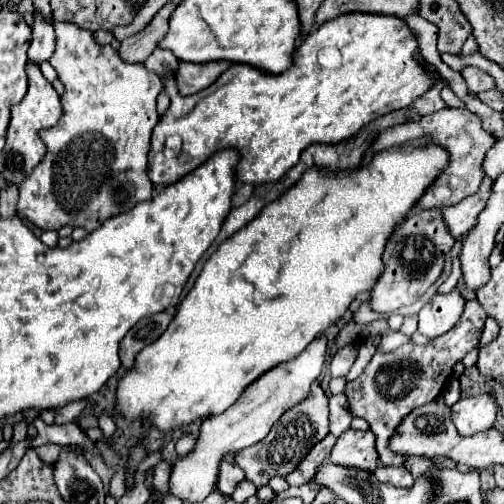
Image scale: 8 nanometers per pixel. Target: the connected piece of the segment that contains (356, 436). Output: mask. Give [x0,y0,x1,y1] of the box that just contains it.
[328,431,378,471]

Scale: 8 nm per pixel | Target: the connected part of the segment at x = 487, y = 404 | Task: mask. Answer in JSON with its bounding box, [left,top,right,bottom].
[452,393,498,437]

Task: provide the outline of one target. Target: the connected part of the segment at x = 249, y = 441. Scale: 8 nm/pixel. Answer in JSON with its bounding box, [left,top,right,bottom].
[170,335,328,503]

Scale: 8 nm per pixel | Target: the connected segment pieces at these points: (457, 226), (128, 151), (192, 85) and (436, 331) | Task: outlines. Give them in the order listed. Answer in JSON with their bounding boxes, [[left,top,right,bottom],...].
[[442,177,492,239],[18,23,162,233],[176,61,228,97],[418,287,466,339]]

